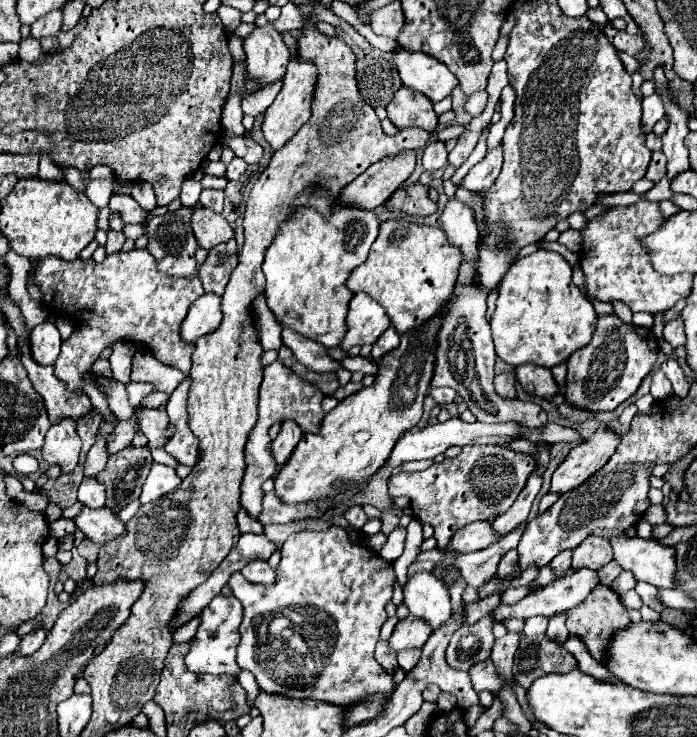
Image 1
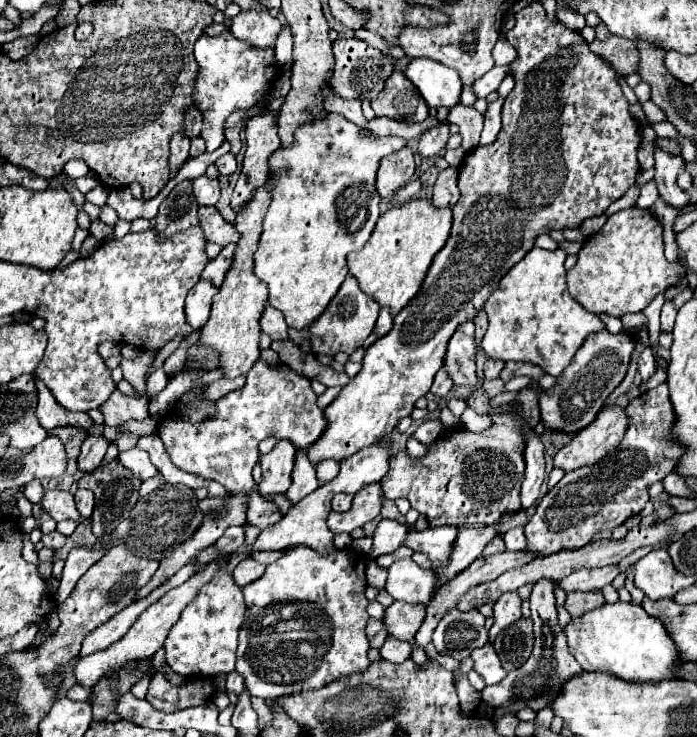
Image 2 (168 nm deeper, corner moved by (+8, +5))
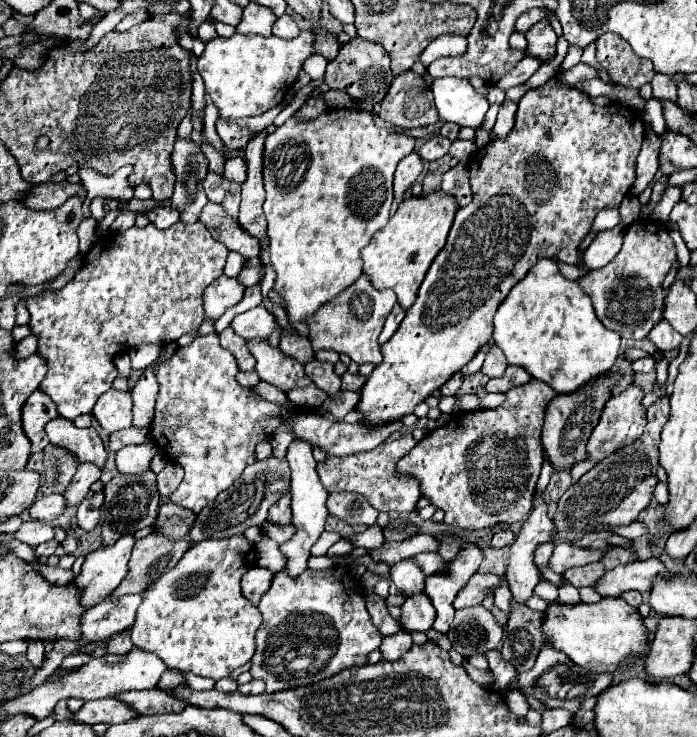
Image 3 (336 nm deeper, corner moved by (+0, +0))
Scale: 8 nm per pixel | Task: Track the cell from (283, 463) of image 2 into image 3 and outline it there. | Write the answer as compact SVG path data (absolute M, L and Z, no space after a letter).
M285 492L275 502L275 506L269 508L269 518L267 520L275 522L275 524L289 524L289 520L291 520L291 494Z

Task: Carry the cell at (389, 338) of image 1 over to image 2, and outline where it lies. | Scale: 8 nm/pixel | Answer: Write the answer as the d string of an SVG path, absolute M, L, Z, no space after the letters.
M383 307L383 309L381 309L381 313L379 313L379 319L377 319L377 325L375 325L373 333L371 333L364 341L363 347L367 349L375 341L381 339L381 337L391 329L391 325L393 325L393 317L391 317L389 309L387 309L387 307Z

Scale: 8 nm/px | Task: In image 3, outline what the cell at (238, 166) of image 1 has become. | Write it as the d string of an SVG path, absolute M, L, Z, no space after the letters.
M231 156L225 160L225 170L223 170L223 178L233 180L233 182L245 182L245 174L247 174L247 166L245 160L239 156Z

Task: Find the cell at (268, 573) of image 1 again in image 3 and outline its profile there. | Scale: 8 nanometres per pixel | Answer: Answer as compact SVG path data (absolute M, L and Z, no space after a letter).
M253 566L249 568L249 572L241 578L241 590L243 596L249 598L255 606L259 604L259 598L267 592L267 588L271 586L271 578L273 574L261 566Z

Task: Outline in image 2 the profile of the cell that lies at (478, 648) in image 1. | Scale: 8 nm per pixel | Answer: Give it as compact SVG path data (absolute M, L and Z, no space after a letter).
M447 611L433 633L435 649L455 659L469 657L473 649L483 647L487 641L485 617L479 611Z

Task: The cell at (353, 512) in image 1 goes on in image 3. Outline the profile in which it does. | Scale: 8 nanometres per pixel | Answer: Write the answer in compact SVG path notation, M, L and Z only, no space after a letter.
M355 492L329 494L327 508L329 508L331 516L341 518L347 524L373 526L377 522L377 514L379 514L375 508L371 508L371 504L363 496L359 496Z

